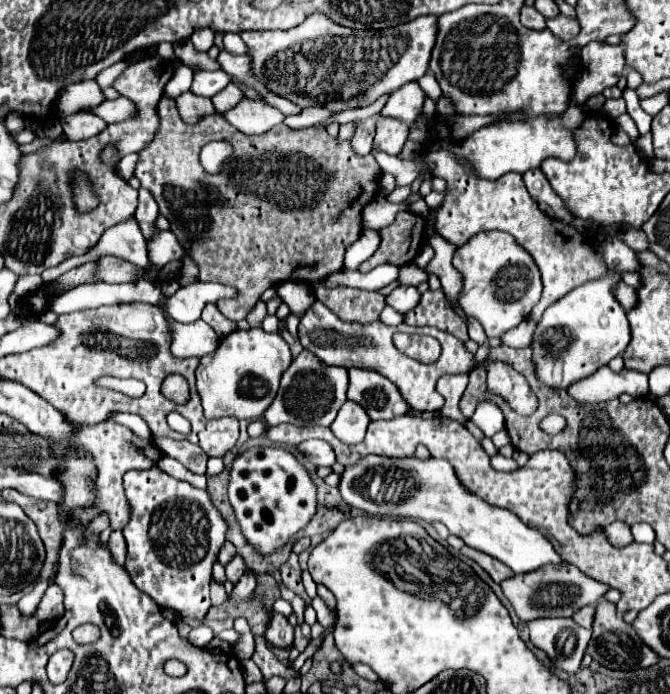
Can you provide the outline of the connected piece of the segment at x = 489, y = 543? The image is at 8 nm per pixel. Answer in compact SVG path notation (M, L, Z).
M371 454L343 470L339 492L349 506L359 508L367 514L443 522L449 532L459 536L467 546L501 560L515 574L533 572L541 566L565 564L565 560L555 552L547 536L525 526L513 512L495 508L467 492L459 484L453 466L447 460L439 460L433 456L429 460L419 460Z

